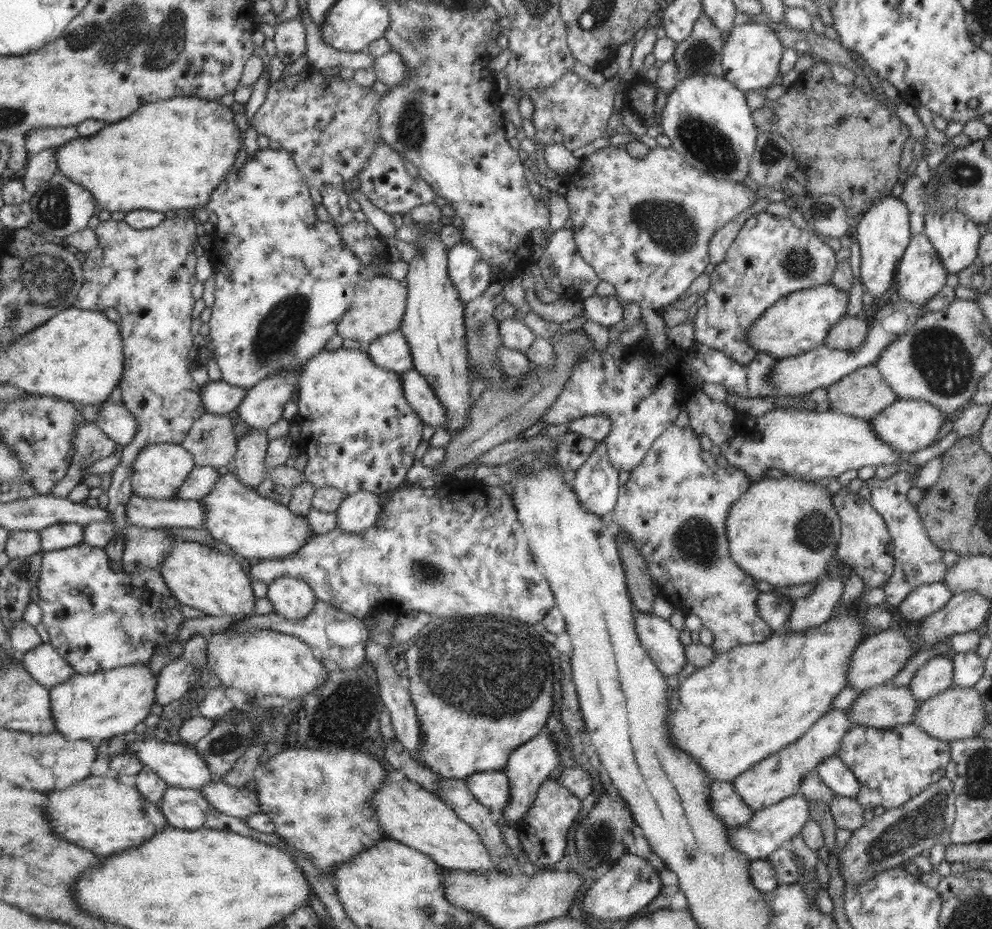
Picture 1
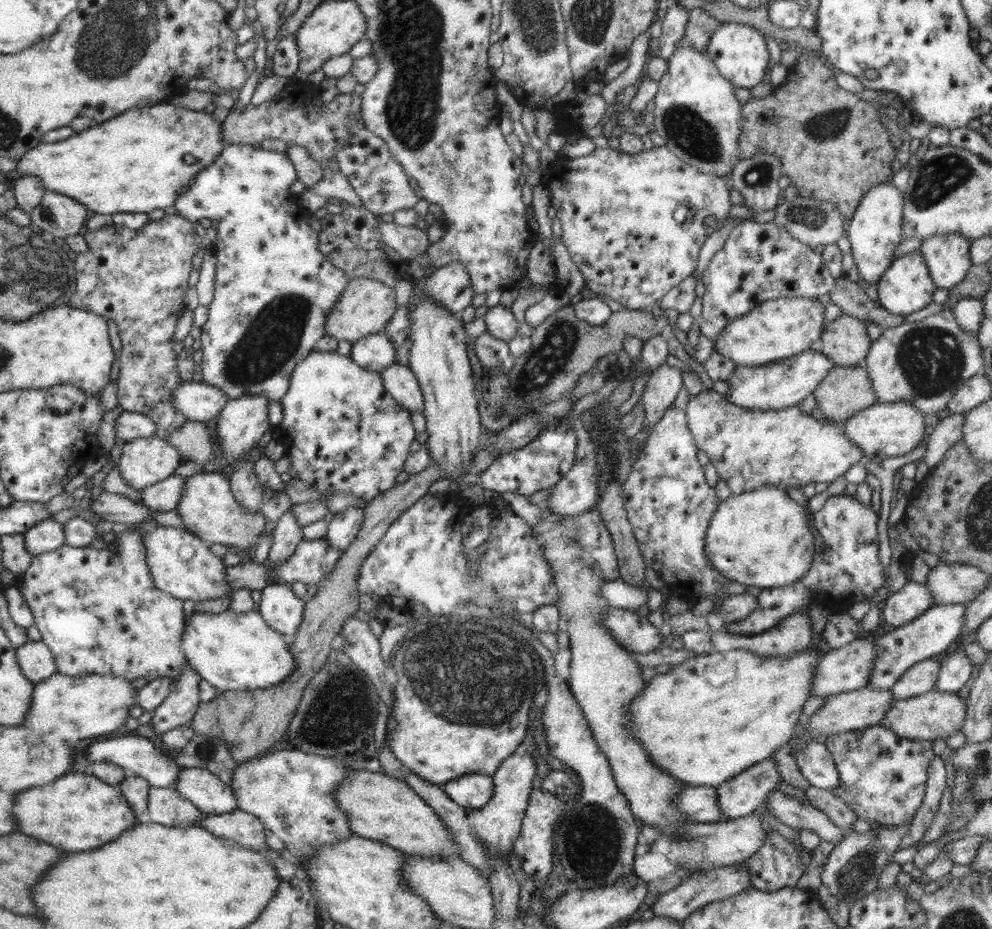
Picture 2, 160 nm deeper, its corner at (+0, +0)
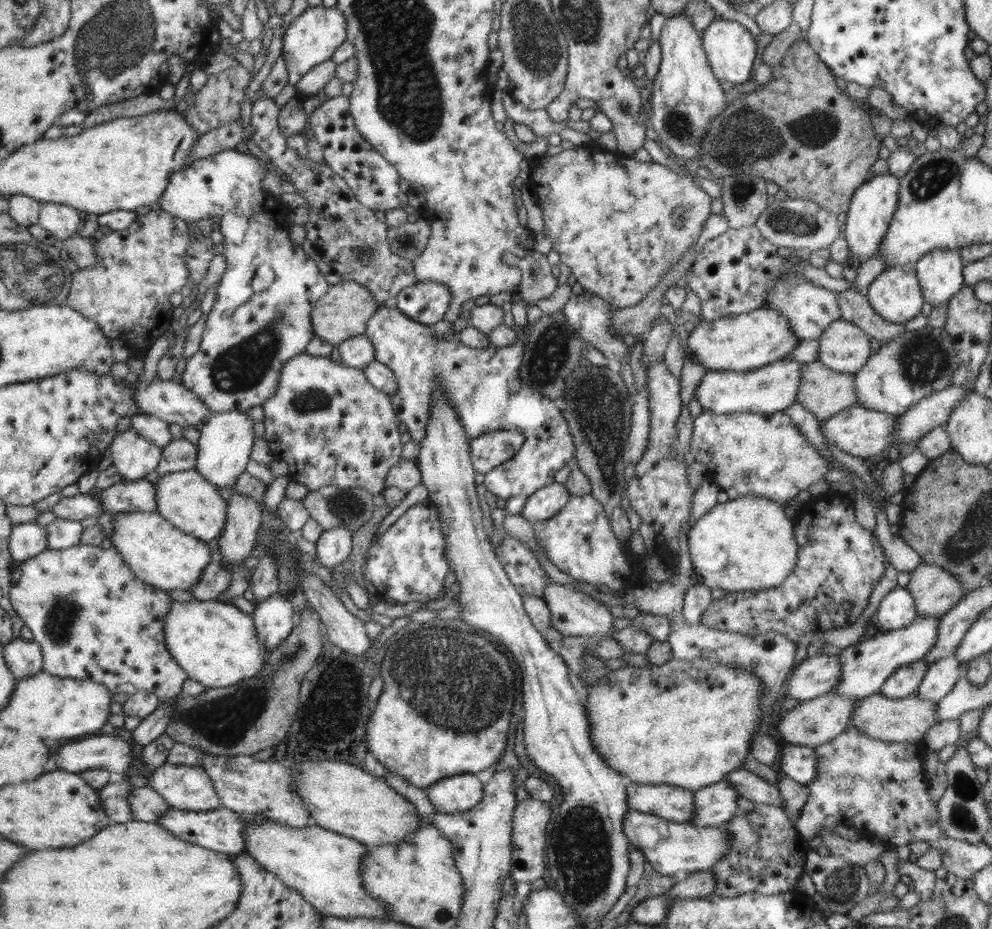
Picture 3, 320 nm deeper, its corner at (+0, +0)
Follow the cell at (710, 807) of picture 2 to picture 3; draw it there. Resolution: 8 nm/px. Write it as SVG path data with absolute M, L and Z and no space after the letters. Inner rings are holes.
M627 781L628 806L676 822L688 822L694 814L694 790L666 784Z

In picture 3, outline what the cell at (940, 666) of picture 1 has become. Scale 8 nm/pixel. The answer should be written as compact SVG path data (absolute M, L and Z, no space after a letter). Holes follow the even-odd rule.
M924 660L894 669L880 687L879 693L888 698L904 698L916 694L930 664Z

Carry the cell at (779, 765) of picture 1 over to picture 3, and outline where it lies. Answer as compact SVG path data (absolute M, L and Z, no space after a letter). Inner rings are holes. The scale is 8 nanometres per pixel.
M725 779L695 790L694 814L688 822L698 827L723 826L733 816L741 813L736 805L738 796L741 794L737 788Z

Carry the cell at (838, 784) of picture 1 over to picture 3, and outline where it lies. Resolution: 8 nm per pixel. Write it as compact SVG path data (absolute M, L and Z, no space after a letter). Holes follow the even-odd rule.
M782 744L777 769L781 775L807 785L817 777L817 756L814 748Z

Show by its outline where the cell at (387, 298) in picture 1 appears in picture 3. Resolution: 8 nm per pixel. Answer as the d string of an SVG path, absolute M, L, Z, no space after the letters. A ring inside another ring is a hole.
M345 280L332 285L331 289L312 307L310 318L313 333L332 345L339 345L352 337L364 335L368 319L380 306L383 306L382 302L378 302L367 288L355 280Z

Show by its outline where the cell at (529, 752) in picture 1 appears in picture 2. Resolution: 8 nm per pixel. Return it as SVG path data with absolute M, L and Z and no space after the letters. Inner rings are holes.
M510 755L508 758L503 759L501 766L498 766L496 772L491 775L494 783L494 794L490 801L479 809L470 809L467 807L458 806L449 796L447 792L440 785L432 784L423 778L420 778L413 772L407 772L406 783L415 791L415 794L419 794L424 802L431 806L435 813L443 820L445 827L451 832L455 844L459 846L459 857L464 862L472 865L474 869L478 870L485 878L488 878L490 874L490 860L493 858L508 858L510 852L513 851L514 843L519 837L521 831L522 819L525 815L526 807L528 806L529 794L532 790L532 780L535 777L535 762L531 755Z

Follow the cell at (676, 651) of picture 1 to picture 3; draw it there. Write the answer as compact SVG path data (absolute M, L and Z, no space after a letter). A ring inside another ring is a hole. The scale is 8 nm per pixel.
M550 579L544 587L544 596L548 609L550 609L550 623L563 636L595 636L610 638L616 631L613 628L614 618L608 605L604 605L583 592L578 592L572 586L562 586Z

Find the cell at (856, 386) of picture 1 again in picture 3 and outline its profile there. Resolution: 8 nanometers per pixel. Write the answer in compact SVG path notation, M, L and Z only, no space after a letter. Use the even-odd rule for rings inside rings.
M818 360L809 362L801 374L797 402L819 421L824 421L856 404L855 377L833 371Z

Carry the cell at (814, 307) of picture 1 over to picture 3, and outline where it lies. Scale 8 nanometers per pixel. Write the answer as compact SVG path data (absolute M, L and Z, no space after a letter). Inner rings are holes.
M763 305L747 313L717 318L710 322L700 321L679 344L679 349L684 350L685 356L693 356L693 359L707 370L749 371L786 358L799 344L800 340L791 329L788 319L779 310Z

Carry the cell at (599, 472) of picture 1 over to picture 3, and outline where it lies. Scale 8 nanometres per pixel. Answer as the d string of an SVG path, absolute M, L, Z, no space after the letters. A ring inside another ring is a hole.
M554 482L532 493L519 514L532 523L546 520L566 506L570 497L572 495L564 483Z

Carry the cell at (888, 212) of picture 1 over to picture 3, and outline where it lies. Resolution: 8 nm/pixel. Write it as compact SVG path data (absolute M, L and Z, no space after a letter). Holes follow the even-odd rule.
M889 173L883 176L874 176L862 184L851 198L844 224L844 235L851 254L860 263L878 257L878 250L882 246L884 234L890 226L893 212L899 201L899 180Z

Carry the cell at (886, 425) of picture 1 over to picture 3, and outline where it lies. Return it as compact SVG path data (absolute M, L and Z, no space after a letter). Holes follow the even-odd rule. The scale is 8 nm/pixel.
M854 404L823 421L823 436L852 456L867 459L872 456L886 456L891 444L897 439L897 415L868 410Z

